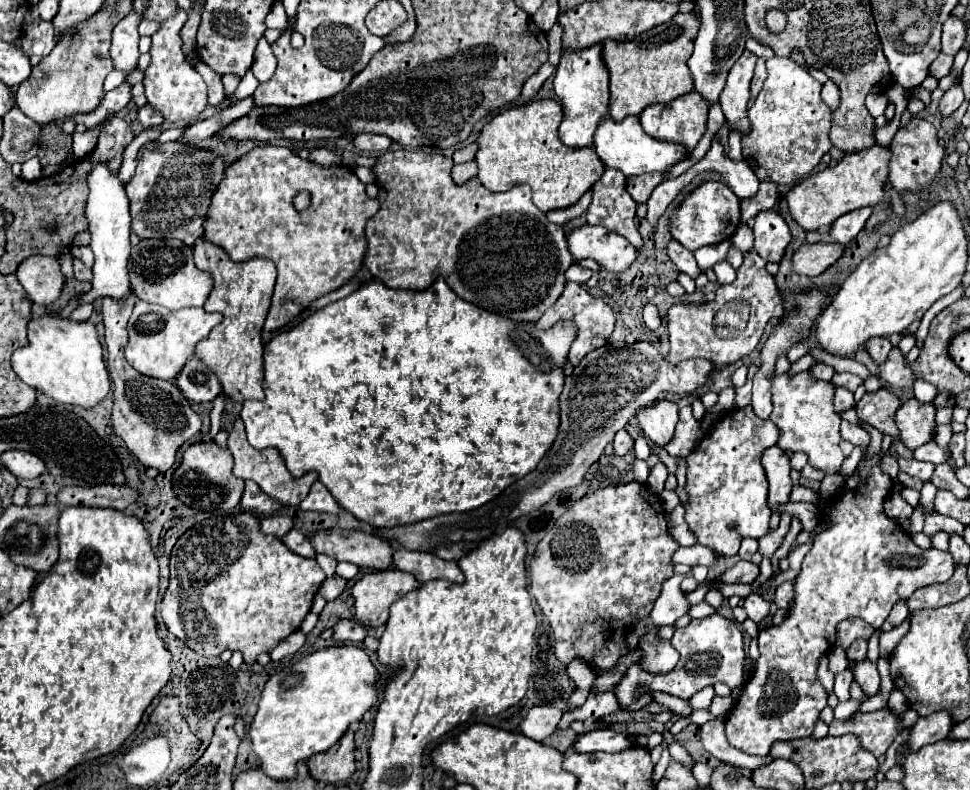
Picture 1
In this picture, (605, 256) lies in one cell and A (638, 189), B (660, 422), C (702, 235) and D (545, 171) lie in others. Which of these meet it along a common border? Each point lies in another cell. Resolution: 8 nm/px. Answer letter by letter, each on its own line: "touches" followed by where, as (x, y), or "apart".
A: apart
B: apart
C: apart
D: apart

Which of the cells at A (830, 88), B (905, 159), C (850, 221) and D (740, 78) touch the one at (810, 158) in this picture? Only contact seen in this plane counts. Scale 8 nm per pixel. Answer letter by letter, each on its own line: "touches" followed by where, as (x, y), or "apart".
A: touches (824, 100)
B: apart
C: apart
D: touches (750, 123)

